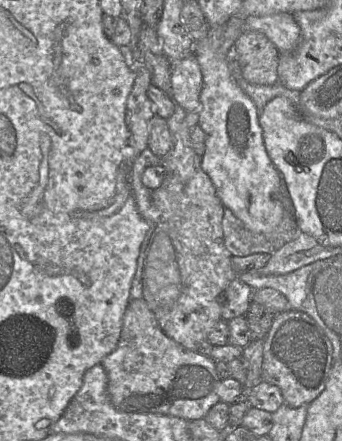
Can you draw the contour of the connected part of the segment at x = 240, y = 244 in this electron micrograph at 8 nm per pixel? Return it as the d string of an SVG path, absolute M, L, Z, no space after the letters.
M229 208L224 210L222 228L226 248L237 257L254 253L272 254L302 233L291 208L284 211L281 223L270 233L250 231Z

